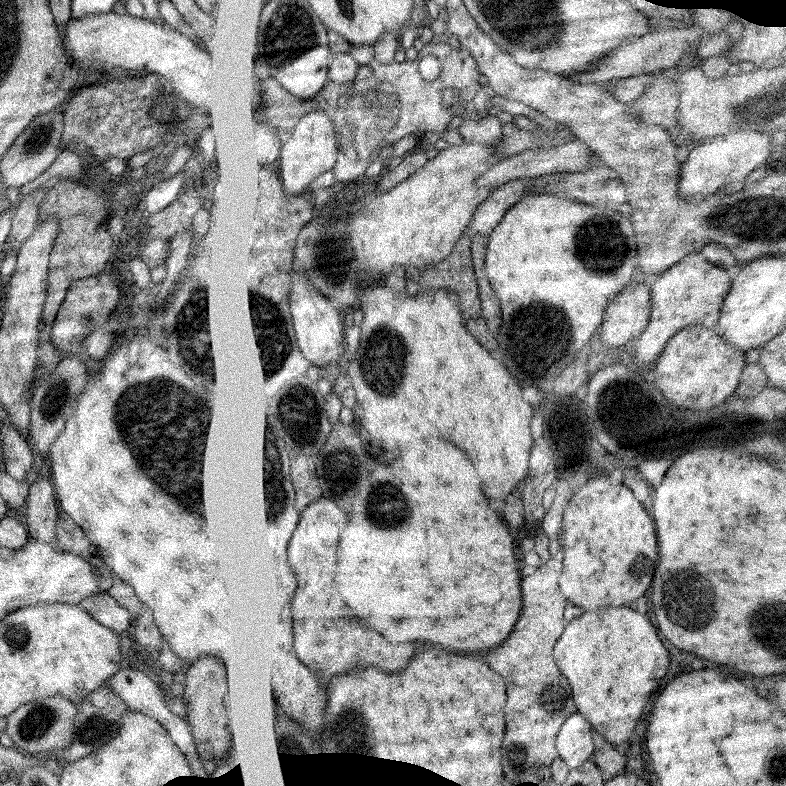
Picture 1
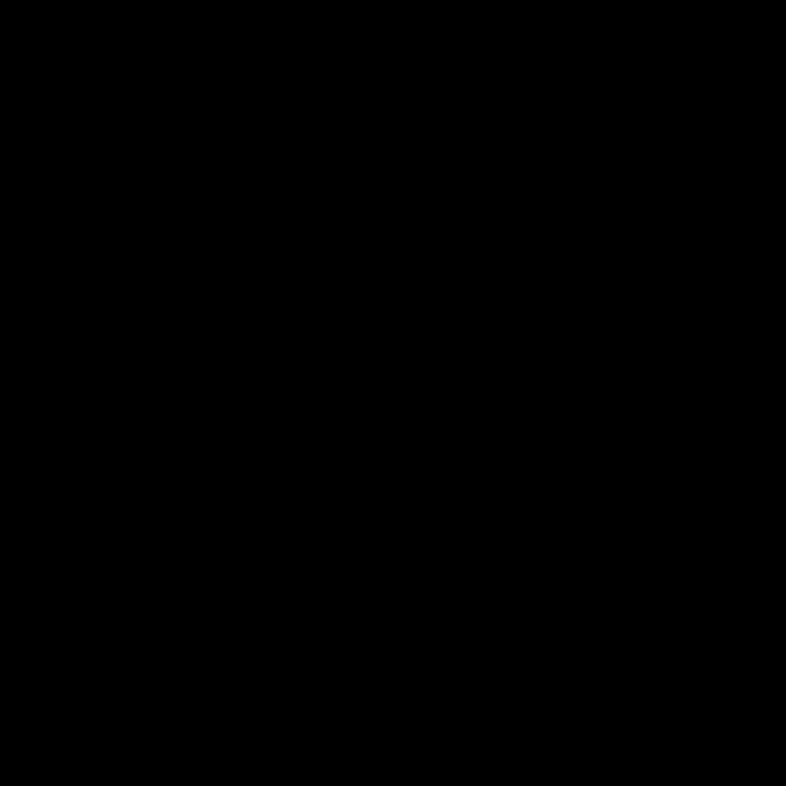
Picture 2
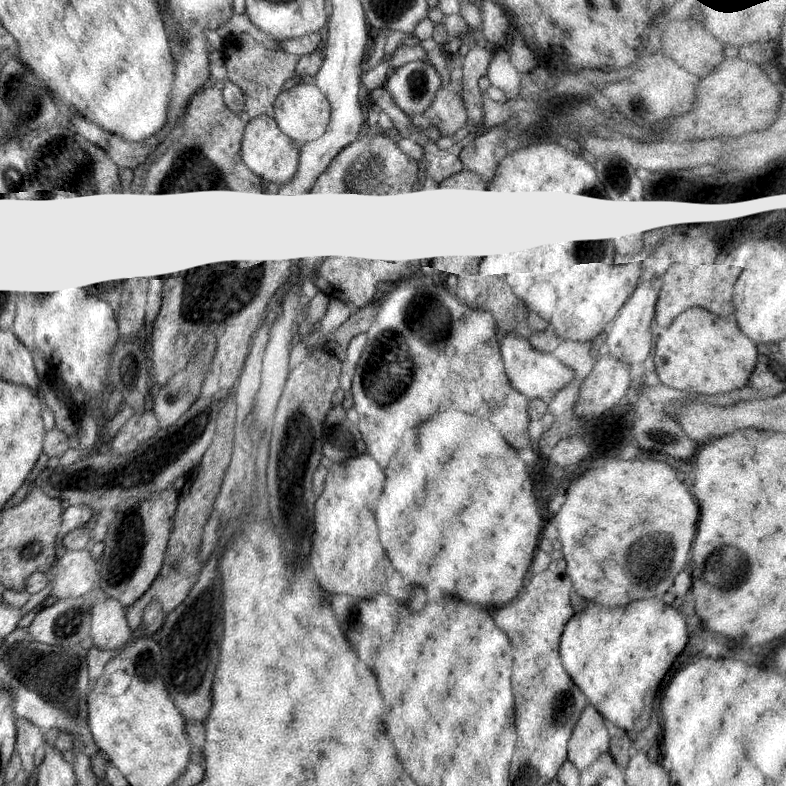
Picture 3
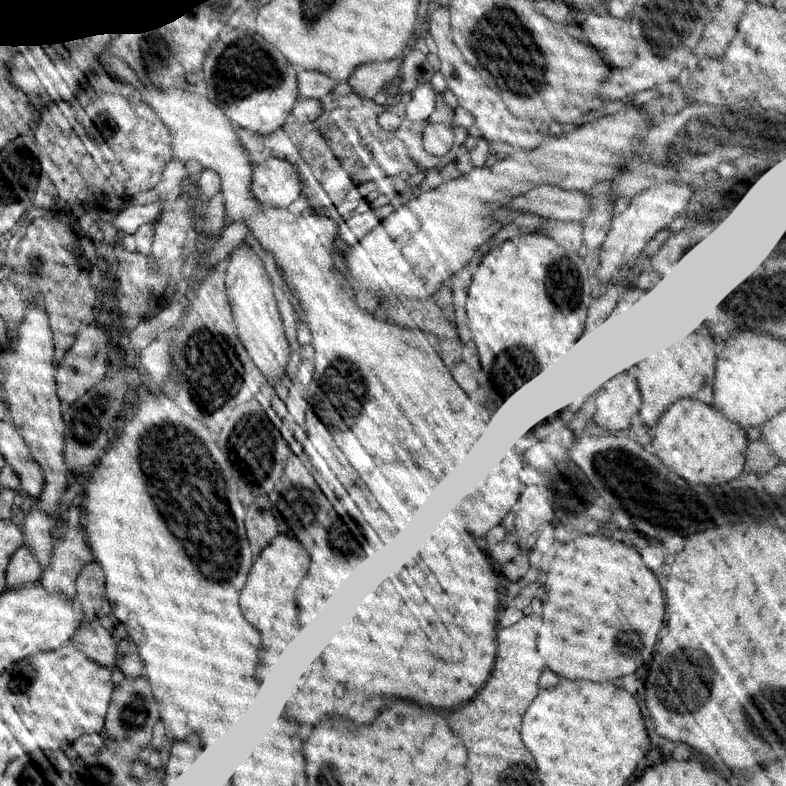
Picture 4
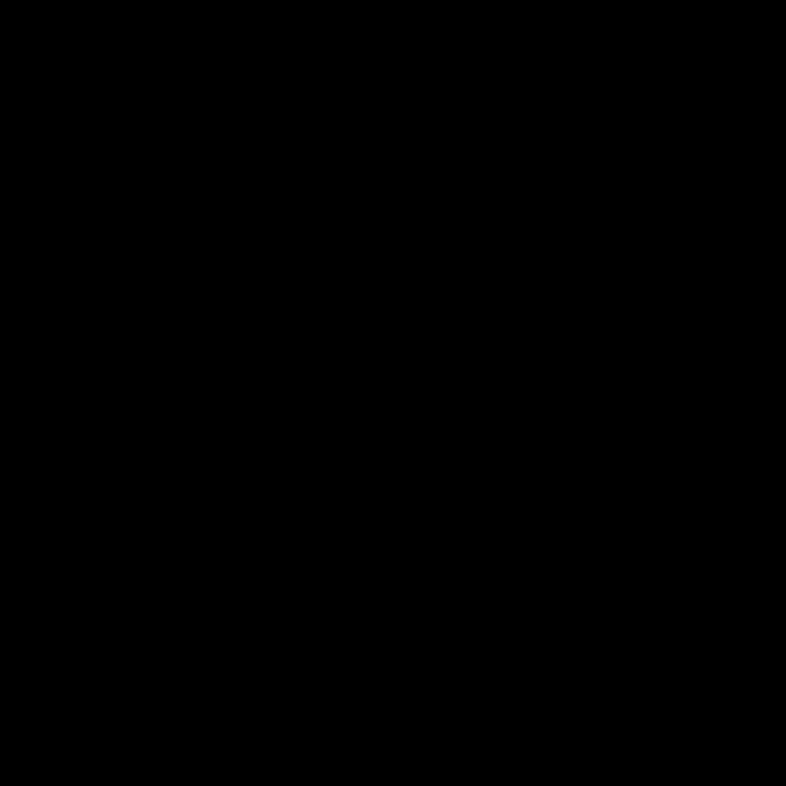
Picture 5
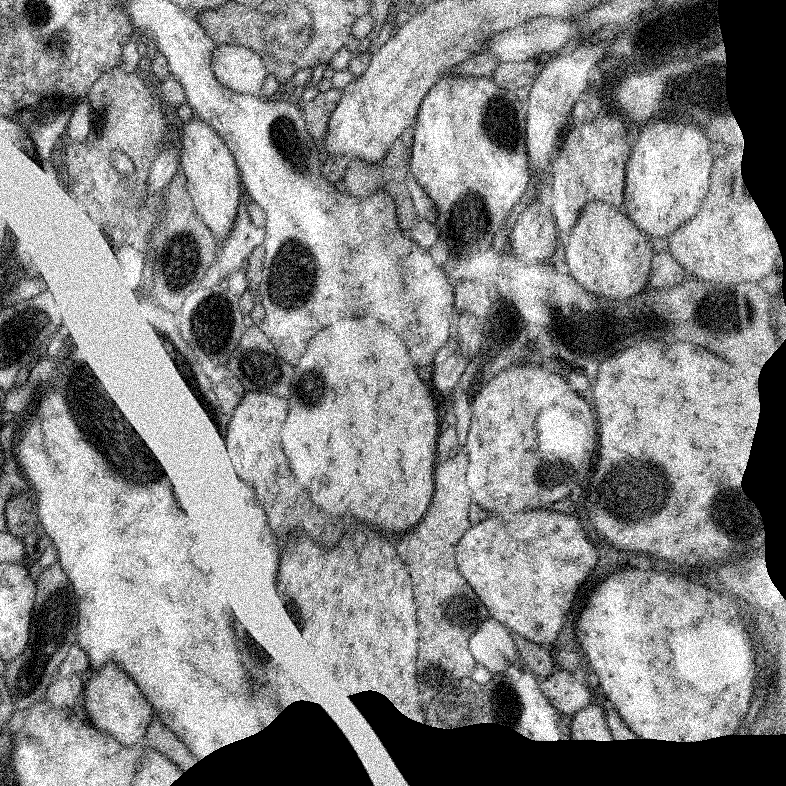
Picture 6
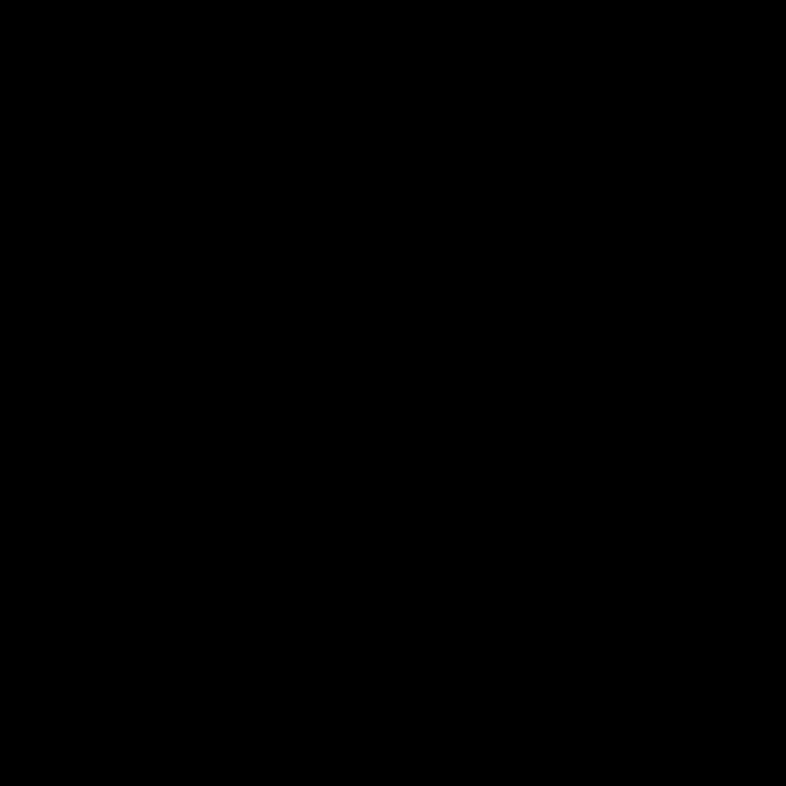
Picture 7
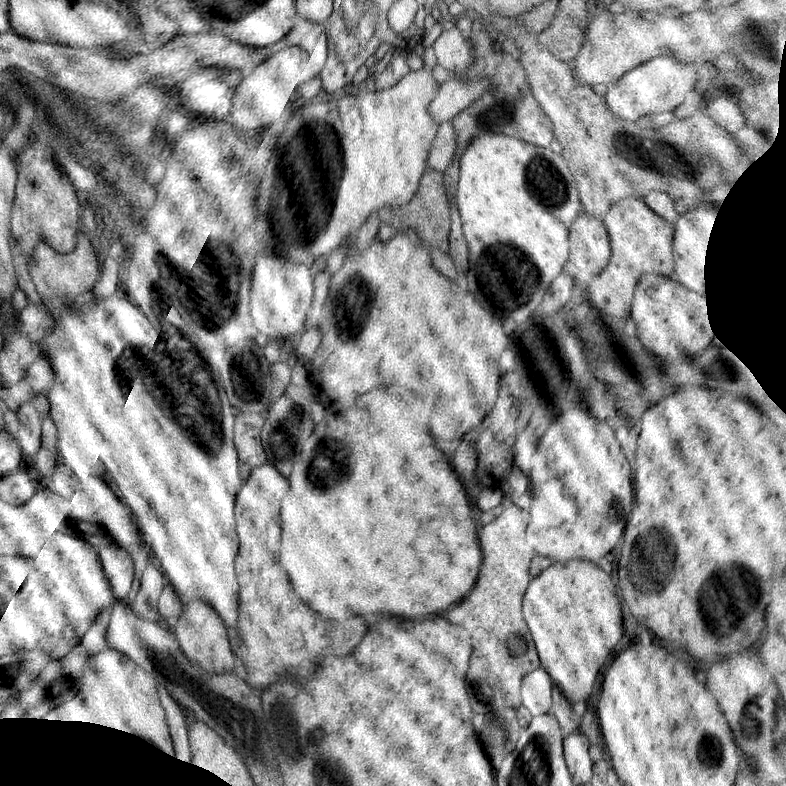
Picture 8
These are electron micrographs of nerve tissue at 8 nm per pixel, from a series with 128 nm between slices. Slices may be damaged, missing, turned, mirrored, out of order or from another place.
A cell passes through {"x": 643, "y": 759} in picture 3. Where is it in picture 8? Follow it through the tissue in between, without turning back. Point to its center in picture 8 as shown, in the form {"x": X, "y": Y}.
{"x": 576, "y": 759}

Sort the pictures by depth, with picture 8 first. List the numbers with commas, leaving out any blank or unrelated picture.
8, 1, 4, 6, 3

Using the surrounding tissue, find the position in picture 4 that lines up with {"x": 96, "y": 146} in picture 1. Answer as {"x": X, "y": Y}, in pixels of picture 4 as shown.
{"x": 79, "y": 177}

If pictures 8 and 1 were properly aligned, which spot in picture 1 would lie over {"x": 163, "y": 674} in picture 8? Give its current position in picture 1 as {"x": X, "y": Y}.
{"x": 176, "y": 715}

